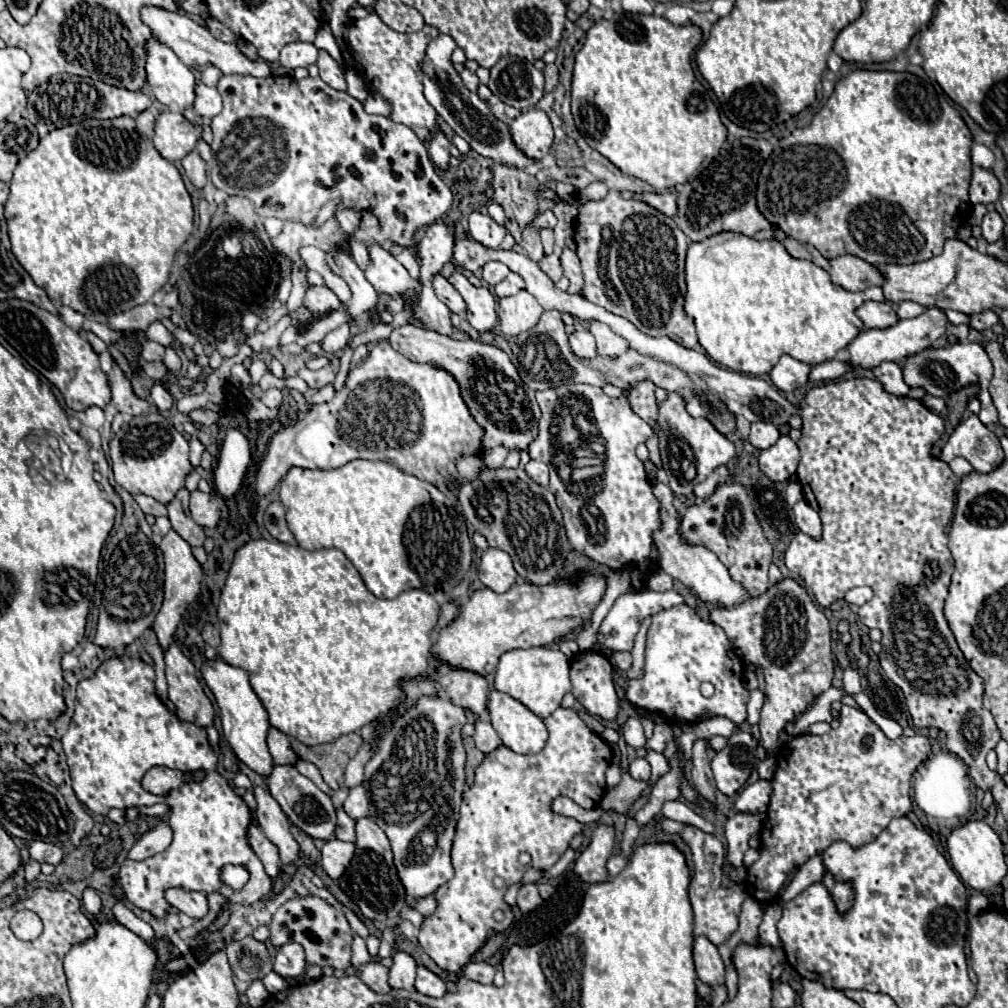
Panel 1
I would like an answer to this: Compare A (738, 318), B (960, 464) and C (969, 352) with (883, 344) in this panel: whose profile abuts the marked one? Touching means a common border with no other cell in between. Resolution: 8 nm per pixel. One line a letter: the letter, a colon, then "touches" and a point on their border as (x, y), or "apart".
A: touches (855, 337)
B: apart
C: touches (914, 353)

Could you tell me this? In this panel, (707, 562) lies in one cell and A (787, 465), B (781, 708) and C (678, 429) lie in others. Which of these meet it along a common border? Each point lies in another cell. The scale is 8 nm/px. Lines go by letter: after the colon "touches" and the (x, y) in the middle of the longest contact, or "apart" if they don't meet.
A: apart
B: touches (737, 605)
C: touches (672, 491)

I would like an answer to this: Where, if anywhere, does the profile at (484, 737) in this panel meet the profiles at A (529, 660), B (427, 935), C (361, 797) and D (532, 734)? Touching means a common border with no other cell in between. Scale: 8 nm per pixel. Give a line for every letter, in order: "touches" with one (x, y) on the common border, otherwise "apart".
A: apart
B: touches (493, 749)
C: apart
D: touches (495, 730)

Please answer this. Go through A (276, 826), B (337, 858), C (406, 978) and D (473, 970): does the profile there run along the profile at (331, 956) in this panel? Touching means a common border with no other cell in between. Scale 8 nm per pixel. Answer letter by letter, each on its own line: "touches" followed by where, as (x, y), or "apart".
A: apart
B: apart
C: apart
D: apart

